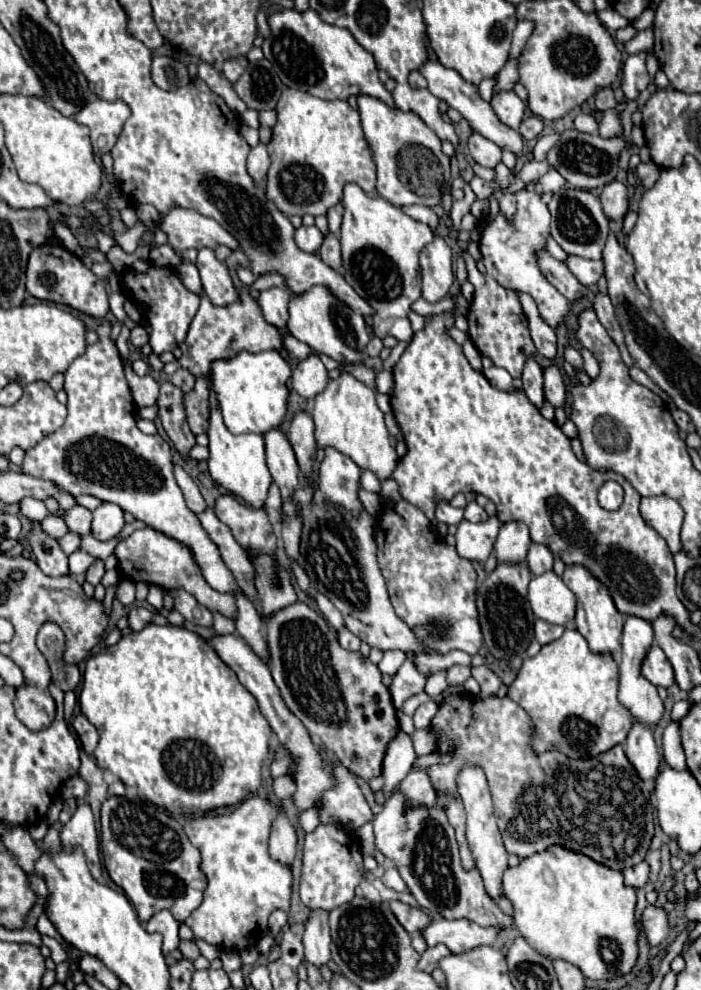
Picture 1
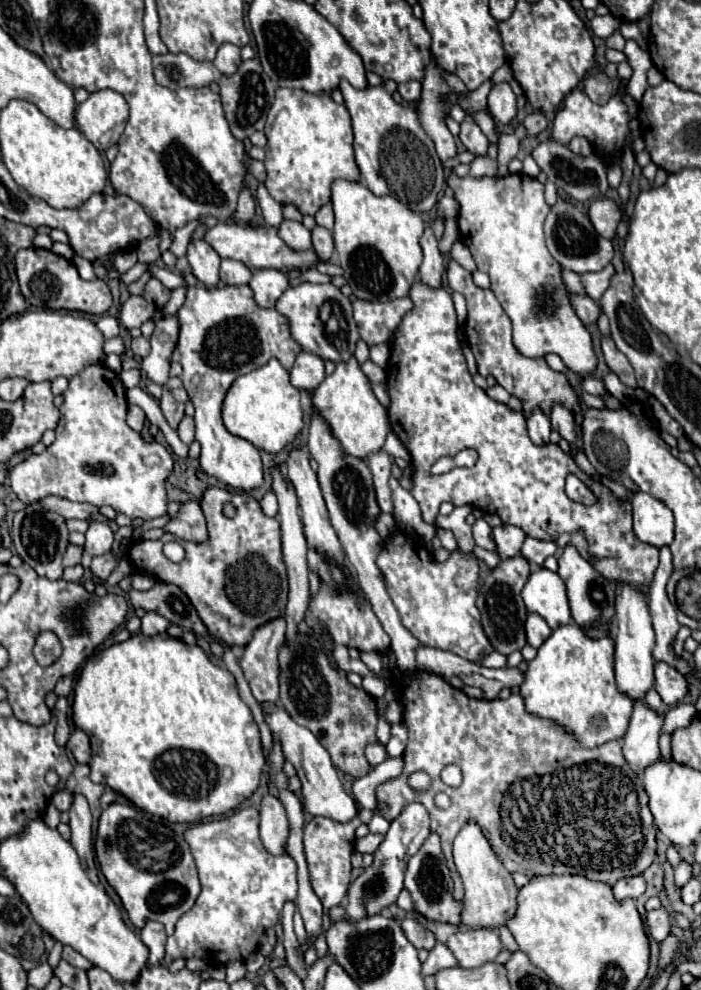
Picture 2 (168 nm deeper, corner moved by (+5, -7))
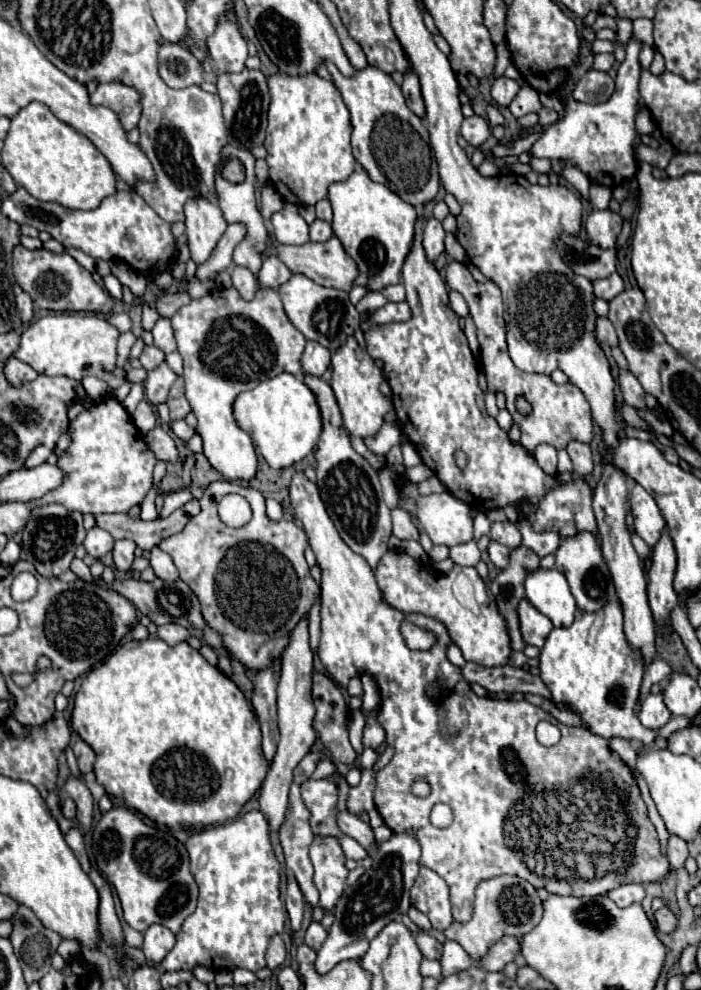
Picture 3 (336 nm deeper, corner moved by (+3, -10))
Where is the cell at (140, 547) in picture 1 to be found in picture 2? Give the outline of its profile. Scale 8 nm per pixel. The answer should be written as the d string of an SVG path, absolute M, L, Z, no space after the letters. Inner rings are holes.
M208 487L200 501L202 513L208 525L208 541L190 543L174 535L164 533L158 541L138 541L130 547L128 555L138 571L154 575L158 581L178 585L192 601L200 619L208 627L208 633L226 645L246 647L254 629L284 617L288 597L288 573L282 561L282 537L278 519L270 519L262 513L260 503L238 491L224 487ZM224 503L236 505L234 517L222 515ZM176 541L184 547L186 557L180 563L172 563L162 555L162 545ZM226 579L234 579L234 599L226 589Z

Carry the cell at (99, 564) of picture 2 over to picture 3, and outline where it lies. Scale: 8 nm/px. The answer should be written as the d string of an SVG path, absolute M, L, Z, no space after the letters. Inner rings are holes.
M118 540L114 544L112 550L112 560L114 560L114 568L120 572L128 572L132 560L134 560L134 548L136 544L132 544L132 540Z

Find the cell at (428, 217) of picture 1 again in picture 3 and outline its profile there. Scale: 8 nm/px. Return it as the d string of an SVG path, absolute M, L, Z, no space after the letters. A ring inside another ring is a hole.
M446 234L444 244L446 244L446 254L448 254L448 256L452 256L456 262L466 262L466 252L464 252L464 248L458 244L458 240L454 238L454 234Z

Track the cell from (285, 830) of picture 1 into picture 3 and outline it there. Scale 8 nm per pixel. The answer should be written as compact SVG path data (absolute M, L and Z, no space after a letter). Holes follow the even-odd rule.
M304 616L296 628L290 632L290 640L282 652L282 674L278 682L278 726L280 726L280 742L274 762L266 774L266 780L260 790L260 812L266 816L270 832L278 832L284 814L288 808L288 788L292 782L294 766L310 752L316 742L316 732L312 728L314 708L310 698L310 674L312 674L312 650L308 644L308 616Z

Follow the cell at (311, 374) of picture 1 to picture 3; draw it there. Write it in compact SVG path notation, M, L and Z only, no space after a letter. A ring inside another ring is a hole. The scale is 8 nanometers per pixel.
M306 342L300 364L306 376L322 376L330 366L330 352L316 342Z

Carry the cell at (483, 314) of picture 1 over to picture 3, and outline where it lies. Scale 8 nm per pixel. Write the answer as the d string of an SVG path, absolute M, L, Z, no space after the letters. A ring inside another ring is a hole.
M450 262L446 266L446 284L450 290L456 290L464 296L470 308L470 316L476 324L478 332L478 342L480 342L480 358L482 358L482 370L488 380L488 388L492 392L502 390L506 394L506 408L512 414L514 422L520 424L522 436L520 444L528 450L534 452L536 444L548 442L554 448L566 448L570 440L580 440L580 442L590 442L592 440L592 416L588 402L584 400L584 394L570 382L566 384L556 384L550 376L546 374L528 374L520 368L514 366L508 346L506 346L506 322L504 322L504 304L502 304L502 294L500 288L494 282L480 284L472 278L468 268L460 262ZM524 398L532 410L528 414L520 414L516 410L516 400Z

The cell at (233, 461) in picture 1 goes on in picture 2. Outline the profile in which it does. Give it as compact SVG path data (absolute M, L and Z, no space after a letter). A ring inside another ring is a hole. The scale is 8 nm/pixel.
M256 269L250 287L188 287L186 301L176 313L180 325L178 351L184 369L180 379L196 409L196 441L202 445L200 465L208 475L240 491L252 491L262 485L262 461L258 449L250 441L232 435L224 427L222 401L236 377L266 365L272 357L278 359L284 369L290 369L296 355L302 351L290 335L288 319L272 307L288 289L288 281L288 273L278 269Z

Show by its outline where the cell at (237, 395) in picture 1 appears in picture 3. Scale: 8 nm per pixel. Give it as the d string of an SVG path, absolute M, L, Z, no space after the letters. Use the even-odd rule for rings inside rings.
M288 372L262 380L252 390L240 392L234 402L234 420L250 434L254 446L272 468L288 468L308 456L322 430L320 410L312 390Z

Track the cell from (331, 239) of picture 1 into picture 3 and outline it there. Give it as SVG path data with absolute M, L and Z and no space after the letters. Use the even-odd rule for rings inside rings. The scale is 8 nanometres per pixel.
M314 220L314 224L310 226L310 240L312 242L328 242L332 238L332 226L324 220Z

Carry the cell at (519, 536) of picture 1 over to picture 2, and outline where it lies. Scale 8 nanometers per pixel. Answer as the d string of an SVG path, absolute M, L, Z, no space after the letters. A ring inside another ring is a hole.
M500 525L494 529L494 541L498 545L500 559L520 555L520 547L522 547L524 539L526 539L524 531L516 525Z

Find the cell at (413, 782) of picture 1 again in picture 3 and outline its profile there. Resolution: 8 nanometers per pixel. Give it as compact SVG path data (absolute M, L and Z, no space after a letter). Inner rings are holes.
M404 830L394 834L390 840L382 842L378 850L372 854L372 868L368 874L362 874L360 880L352 886L344 888L336 908L334 908L334 924L328 932L326 942L318 950L316 956L316 972L328 974L338 962L360 958L370 940L392 920L406 914L410 908L410 888L416 880L416 872L420 868L420 844L416 840L414 830Z

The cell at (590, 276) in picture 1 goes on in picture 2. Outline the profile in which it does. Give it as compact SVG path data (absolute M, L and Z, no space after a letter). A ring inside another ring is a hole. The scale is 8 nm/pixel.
M608 265L606 269L598 271L598 273L584 273L580 275L582 277L582 283L586 287L586 293L594 299L594 301L600 301L602 293L608 289L610 285L610 277L614 275L614 267Z

